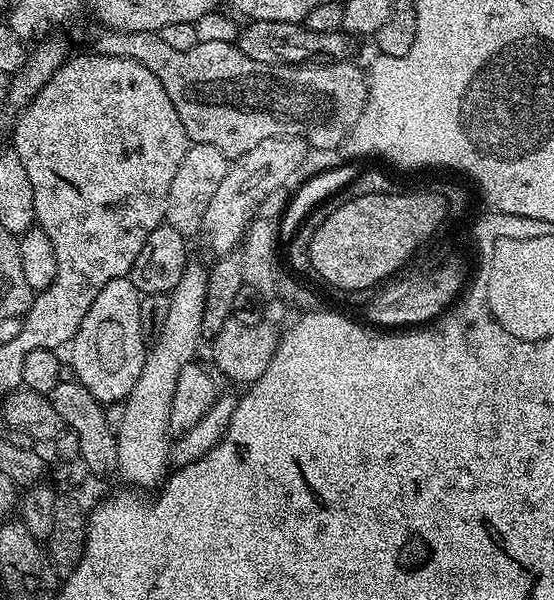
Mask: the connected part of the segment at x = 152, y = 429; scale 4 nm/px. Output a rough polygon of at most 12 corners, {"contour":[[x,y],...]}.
{"contour":[[187,265],[116,422],[117,473],[142,492],[170,461],[172,392],[204,338]]}

